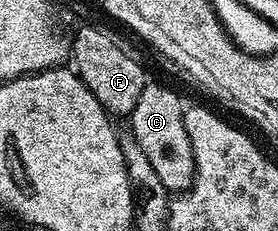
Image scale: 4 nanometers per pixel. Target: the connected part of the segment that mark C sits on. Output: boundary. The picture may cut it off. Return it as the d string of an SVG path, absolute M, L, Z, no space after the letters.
M148 82L130 117L132 139L138 142L150 166L154 166L154 174L158 174L162 186L172 194L187 193L196 173L194 152L184 125L185 111L186 104L180 101L180 96L174 89L167 88L164 84Z

